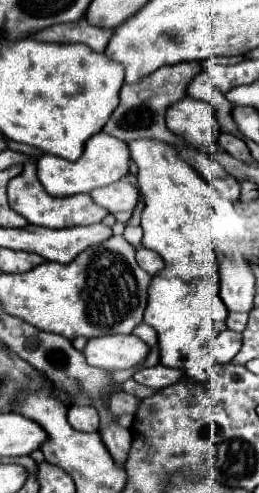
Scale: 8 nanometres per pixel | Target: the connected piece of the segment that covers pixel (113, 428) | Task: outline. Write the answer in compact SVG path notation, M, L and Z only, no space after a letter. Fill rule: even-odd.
M113 419L113 423L111 423L107 429L101 431L101 439L103 439L109 455L113 457L113 461L119 463L119 465L125 465L125 461L127 461L127 457L129 457L131 441L133 441L131 431L125 429L125 427L121 427L121 425Z

